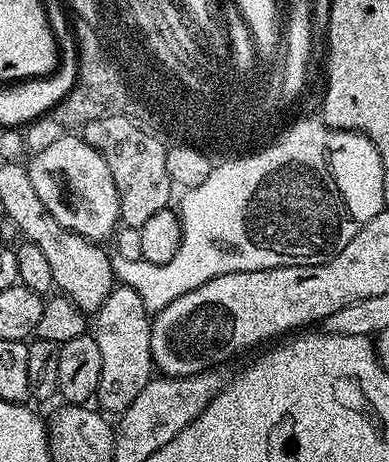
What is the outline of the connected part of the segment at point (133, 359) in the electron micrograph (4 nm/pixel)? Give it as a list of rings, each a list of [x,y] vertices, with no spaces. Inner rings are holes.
[[[118,284],[92,316],[92,335],[100,346],[100,382],[96,404],[103,413],[121,414],[136,402],[136,394],[148,386],[156,369],[152,358],[151,317],[140,294],[127,284]],[[94,320],[94,322],[93,322]],[[94,326],[94,329],[93,329]]]

